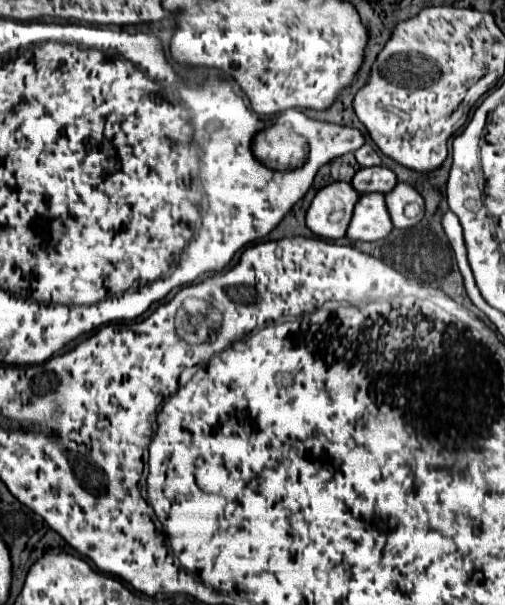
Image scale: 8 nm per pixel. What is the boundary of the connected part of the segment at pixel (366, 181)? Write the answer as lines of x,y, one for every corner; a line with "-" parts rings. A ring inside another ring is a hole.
370,167
370,169
360,169
354,179
352,185
360,191
360,193
370,193
370,191
382,191
388,193
394,189
394,185
398,183
396,175
386,169
386,167

